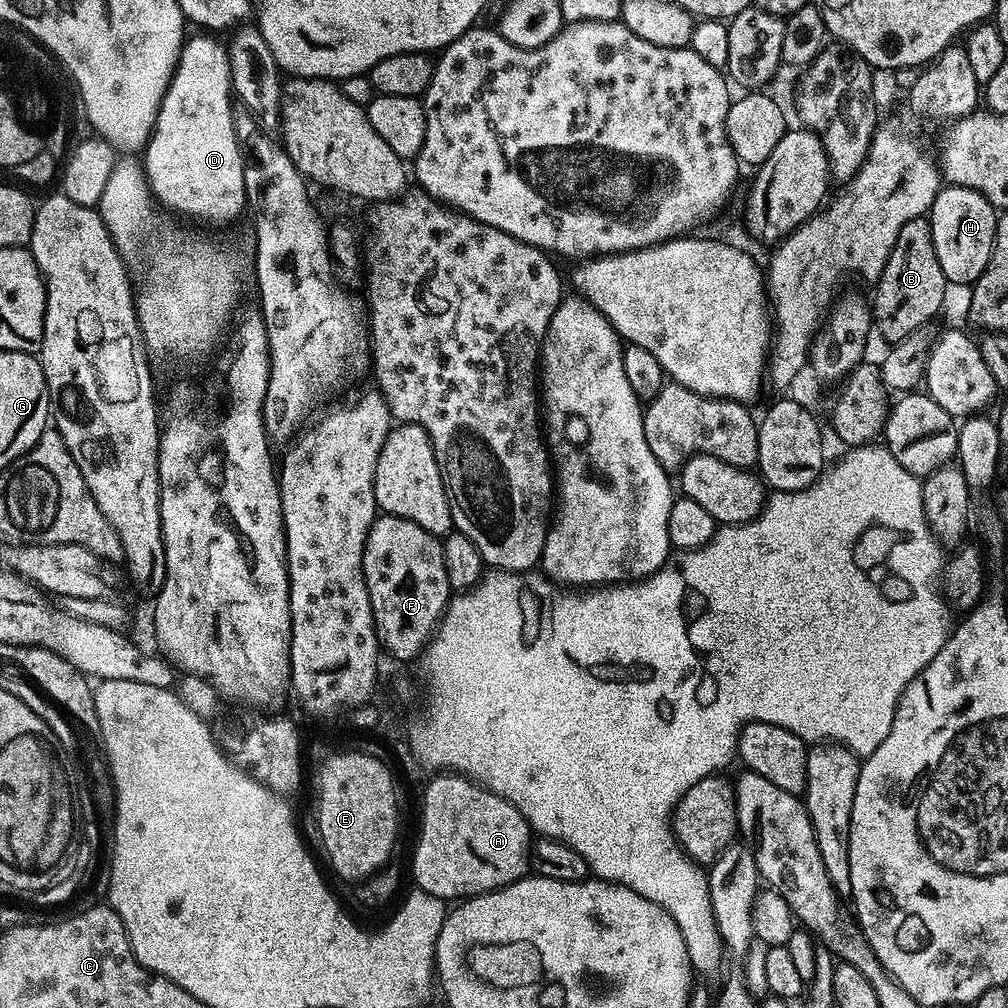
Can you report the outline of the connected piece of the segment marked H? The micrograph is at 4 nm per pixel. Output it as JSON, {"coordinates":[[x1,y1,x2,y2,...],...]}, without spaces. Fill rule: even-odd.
{"coordinates":[[944,186,937,192,930,209,932,241,934,250,938,254,938,266,942,266,942,274,948,280,949,285,975,285,977,278,986,271,992,257,992,247,996,245,997,219,997,209,993,208,991,202,981,192,955,186]]}

